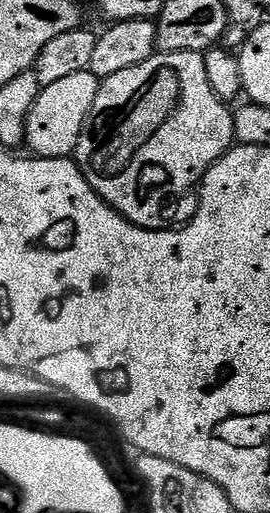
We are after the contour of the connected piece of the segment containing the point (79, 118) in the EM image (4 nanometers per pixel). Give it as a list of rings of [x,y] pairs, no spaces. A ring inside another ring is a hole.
[[[88,70],[69,74],[69,78],[61,78],[61,82],[53,82],[53,86],[42,89],[27,119],[26,147],[31,147],[36,157],[45,160],[74,157],[75,147],[87,124],[87,116],[97,98],[100,83],[100,77]]]

